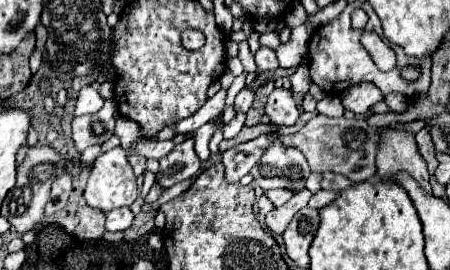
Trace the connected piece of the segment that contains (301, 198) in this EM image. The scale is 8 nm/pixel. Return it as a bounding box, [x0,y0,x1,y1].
[266,189,312,233]

